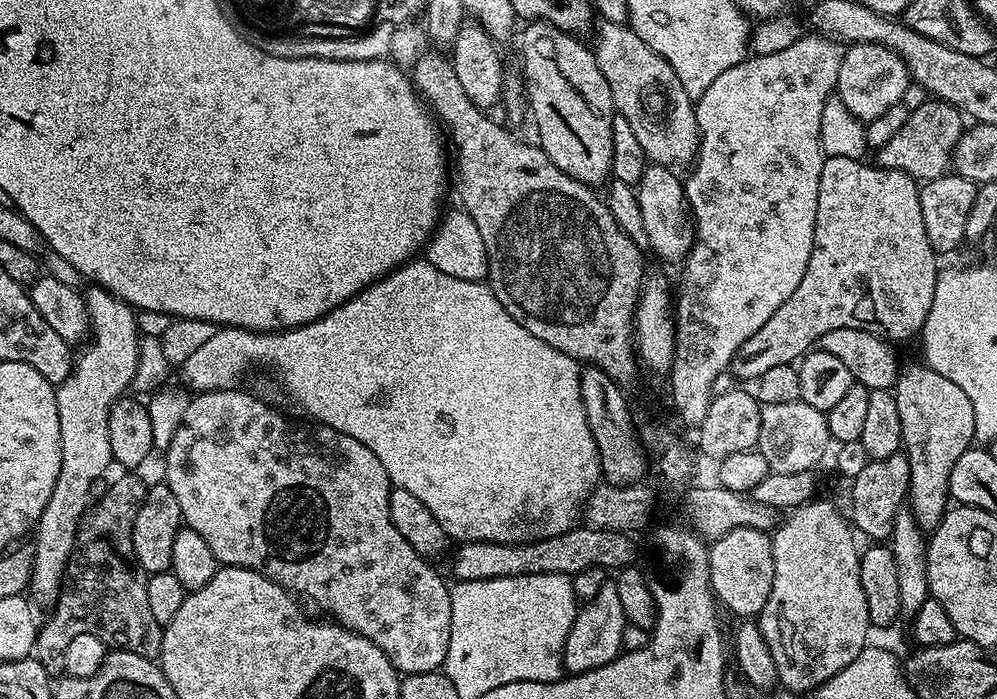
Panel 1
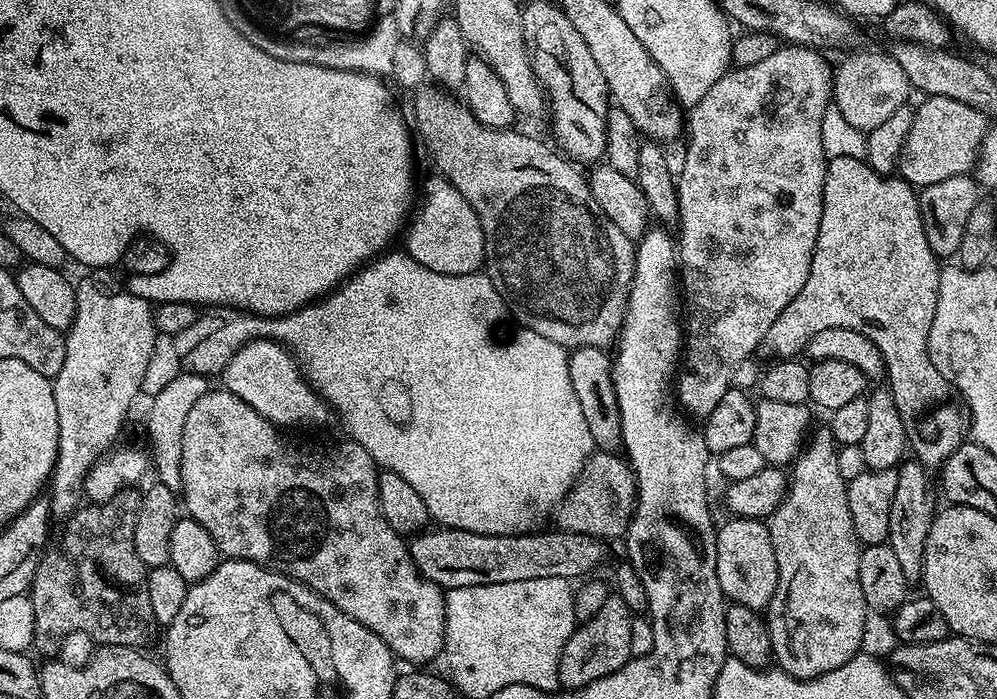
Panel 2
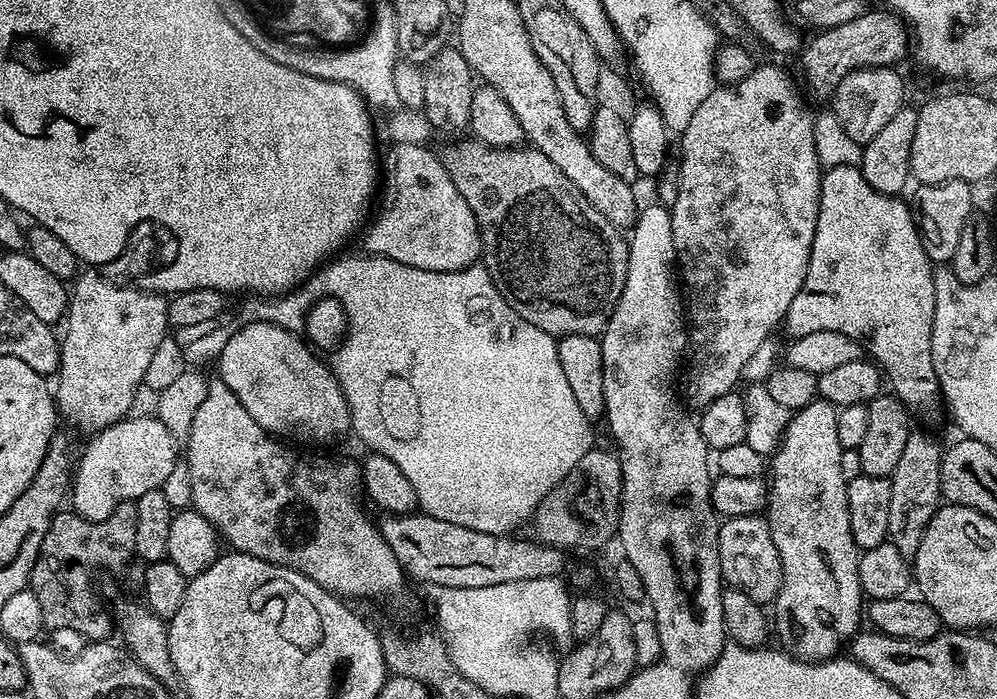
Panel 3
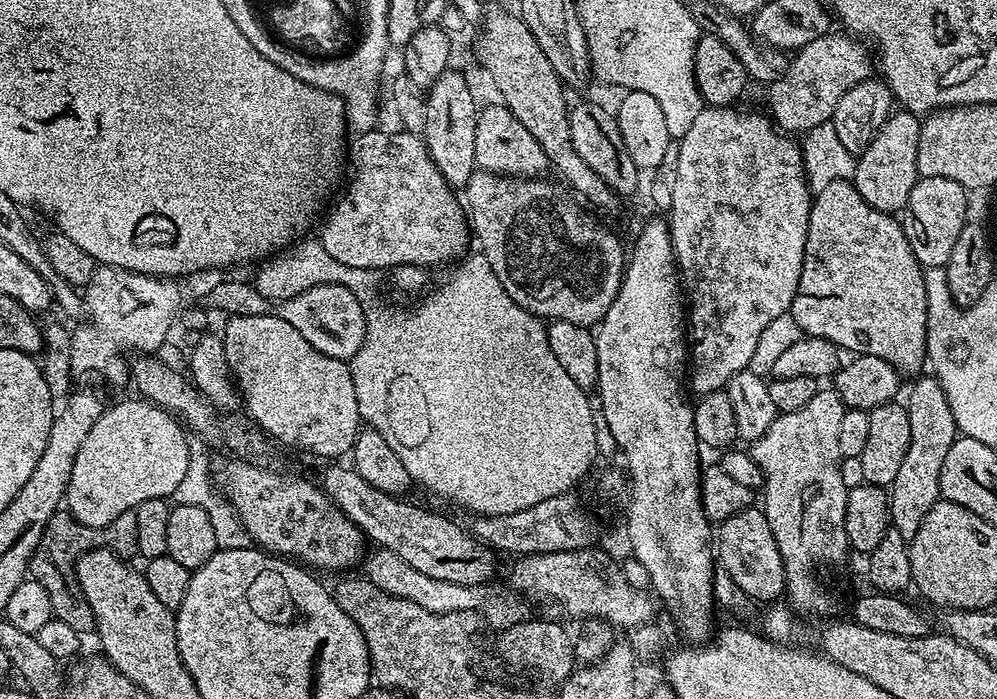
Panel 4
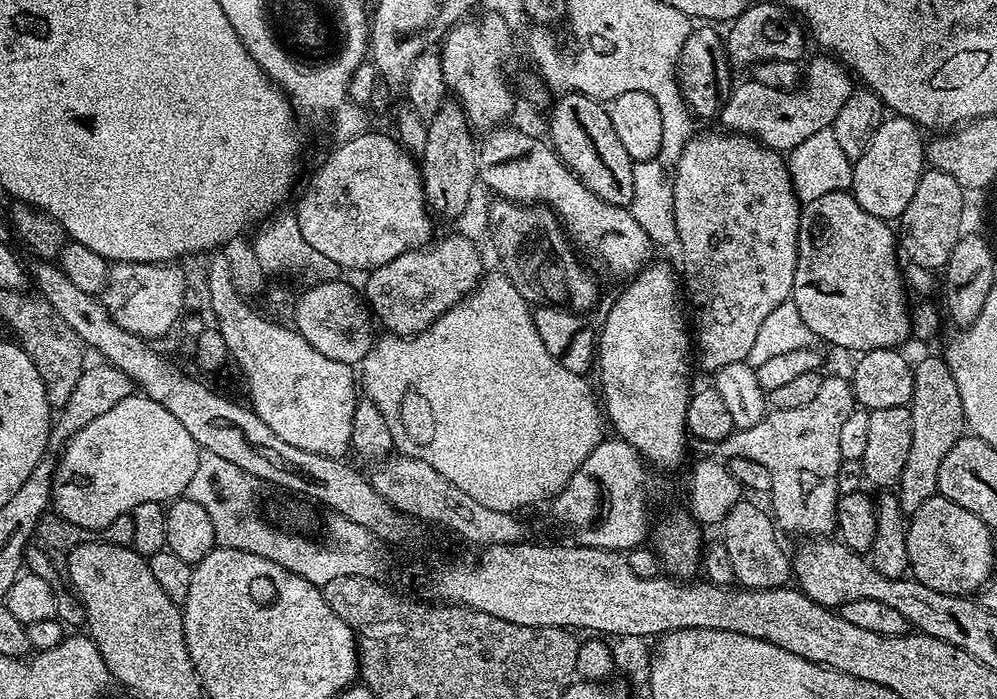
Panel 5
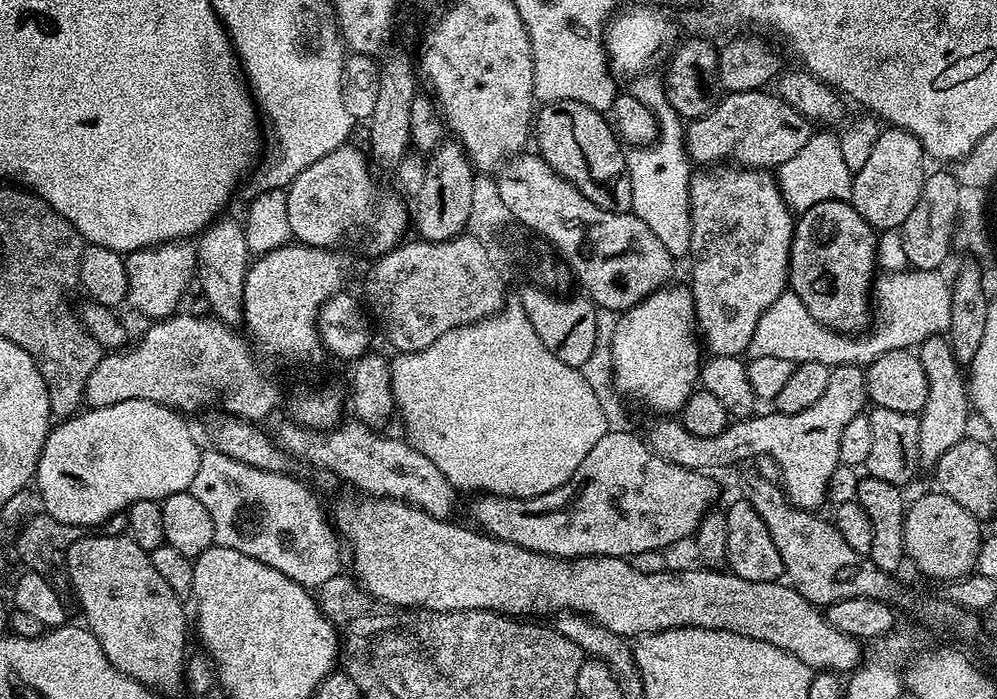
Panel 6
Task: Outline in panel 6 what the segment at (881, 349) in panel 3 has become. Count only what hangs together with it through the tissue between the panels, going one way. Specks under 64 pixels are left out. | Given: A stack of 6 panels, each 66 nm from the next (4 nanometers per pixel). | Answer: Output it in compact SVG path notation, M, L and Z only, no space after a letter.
M846 200L818 202L818 206L810 206L810 210L799 213L795 221L788 258L790 290L802 298L802 306L806 306L814 319L827 328L833 328L835 332L860 334L869 327L868 310L870 314L870 297L874 292L874 277L877 275L876 236L877 233L862 218L862 214L858 214L858 210L854 210L851 202Z

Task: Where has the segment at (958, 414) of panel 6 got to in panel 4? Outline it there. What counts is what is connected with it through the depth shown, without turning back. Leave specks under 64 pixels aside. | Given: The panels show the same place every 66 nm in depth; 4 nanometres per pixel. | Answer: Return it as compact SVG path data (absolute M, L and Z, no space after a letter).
M927 375L915 379L908 392L906 407L910 418L910 446L906 449L906 459L898 469L898 475L888 492L888 518L891 527L902 534L905 542L911 542L918 534L918 528L922 526L926 514L930 514L937 500L941 499L942 462L946 462L946 453L958 439L954 410L950 408L946 390L935 375Z

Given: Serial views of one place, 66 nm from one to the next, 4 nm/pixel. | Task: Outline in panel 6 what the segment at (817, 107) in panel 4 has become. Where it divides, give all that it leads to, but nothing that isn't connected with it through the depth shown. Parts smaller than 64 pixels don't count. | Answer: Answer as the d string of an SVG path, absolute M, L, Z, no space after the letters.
M752 89L722 96L704 116L693 119L684 134L688 159L695 163L697 160L700 166L731 162L745 168L776 170L781 164L790 162L814 134L810 121L771 91Z

